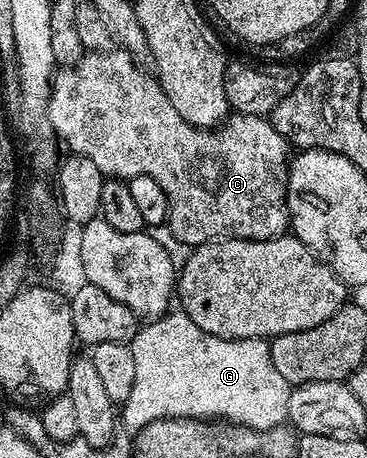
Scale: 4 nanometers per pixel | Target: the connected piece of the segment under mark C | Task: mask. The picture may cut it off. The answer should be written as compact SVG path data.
M115 48L107 50L104 54L88 52L75 66L59 69L55 73L50 87L50 97L46 99L44 115L45 121L50 121L54 128L53 133L59 139L62 137L71 146L70 150L73 153L82 154L92 160L106 178L129 180L136 176L152 176L152 180L156 180L156 184L160 184L160 188L164 188L164 196L168 196L168 208L170 209L168 227L174 233L176 240L182 241L189 248L203 246L206 242L213 242L220 238L268 240L269 238L283 237L290 224L290 210L286 207L286 180L290 173L292 147L284 135L276 132L273 121L260 114L234 112L217 128L203 128L188 124L184 120L184 116L180 116L180 112L176 112L176 108L172 108L172 100L168 100L168 96L162 91L162 87L158 85L157 81L153 77L149 78L138 66L141 65L136 64L135 59L131 58L125 50Z

